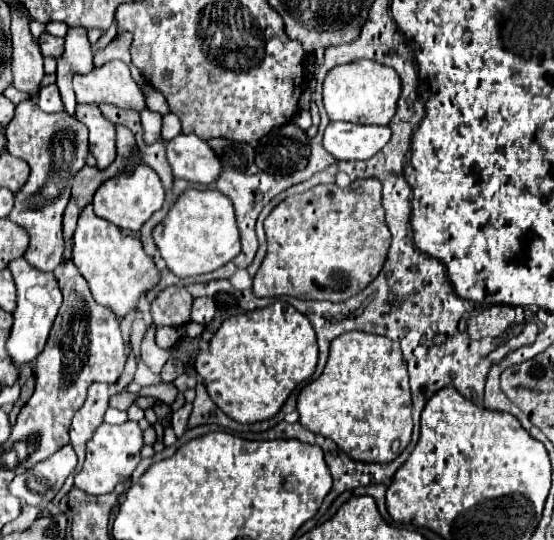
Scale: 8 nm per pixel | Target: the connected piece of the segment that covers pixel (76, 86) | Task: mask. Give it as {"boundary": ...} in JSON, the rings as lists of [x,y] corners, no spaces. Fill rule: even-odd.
{"boundary":[[[73,76],[73,90],[77,96],[77,102],[111,102],[121,108],[133,108],[133,110],[143,110],[145,100],[141,88],[129,78],[129,80],[109,80],[109,78],[97,78],[91,76],[87,78],[77,78]],[[87,84],[87,86],[85,86]],[[89,84],[95,88],[89,88]],[[97,84],[101,84],[97,88]]]}

